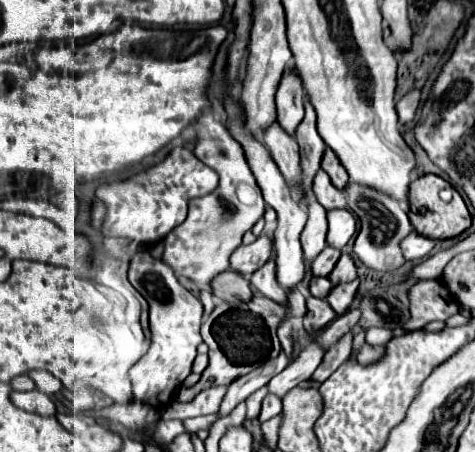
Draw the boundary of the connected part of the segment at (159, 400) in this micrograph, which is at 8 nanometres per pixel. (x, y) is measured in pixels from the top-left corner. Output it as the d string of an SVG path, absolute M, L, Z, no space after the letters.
M149 251L133 255L129 265L129 283L147 299L151 319L151 347L147 355L143 355L129 369L129 379L133 383L133 401L161 407L173 401L175 391L191 373L197 345L203 341L199 333L203 305L177 281L173 269L169 269L165 261L151 257Z

